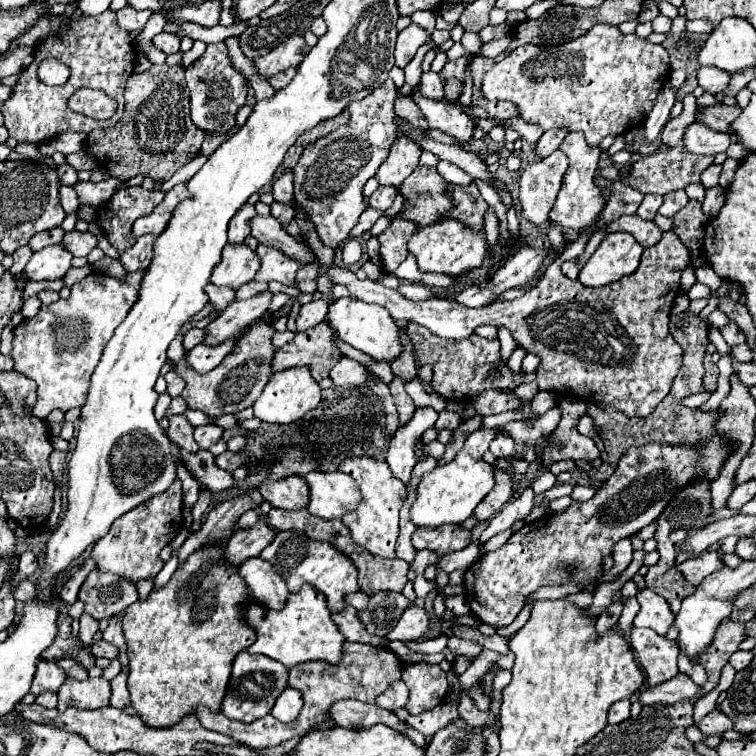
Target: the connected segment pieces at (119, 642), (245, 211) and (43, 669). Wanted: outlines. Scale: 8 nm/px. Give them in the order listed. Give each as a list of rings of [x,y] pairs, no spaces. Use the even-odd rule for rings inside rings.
[[[111,618],[108,627],[103,632],[103,639],[114,644],[119,649],[118,660],[121,665],[129,665],[127,647],[122,634],[122,623],[120,619]]]
[[[249,203],[235,213],[229,225],[229,243],[243,243],[243,239],[251,233],[251,217],[255,217],[255,207]]]
[[[39,661],[37,665],[37,673],[31,681],[31,693],[39,695],[47,689],[59,689],[63,685],[63,681],[67,679],[67,675],[63,673],[63,669],[57,667],[57,663],[53,661]]]

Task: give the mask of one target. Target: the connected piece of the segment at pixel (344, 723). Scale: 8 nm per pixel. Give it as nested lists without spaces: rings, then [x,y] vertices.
[[[355,699],[337,701],[331,707],[331,717],[341,727],[355,729],[355,727],[371,727],[373,723],[383,723],[399,733],[407,731],[407,723],[403,719],[399,719],[393,711],[379,709],[377,705],[369,705],[369,703],[359,703]]]

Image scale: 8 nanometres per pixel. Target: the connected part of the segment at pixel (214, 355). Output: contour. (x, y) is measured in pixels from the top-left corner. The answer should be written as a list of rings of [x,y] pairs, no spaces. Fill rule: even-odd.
[[[229,339],[217,347],[207,347],[207,345],[197,345],[193,347],[187,355],[185,355],[185,361],[191,369],[195,369],[197,373],[207,373],[211,369],[215,369],[223,357],[231,351],[235,339]]]

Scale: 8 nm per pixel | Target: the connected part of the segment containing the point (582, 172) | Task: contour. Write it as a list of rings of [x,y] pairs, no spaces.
[[[569,133],[563,139],[563,143],[559,145],[559,149],[567,155],[569,169],[567,169],[567,173],[563,177],[563,187],[561,187],[561,191],[557,195],[557,201],[555,201],[555,205],[553,205],[553,209],[549,213],[549,220],[555,221],[563,227],[581,231],[596,221],[599,211],[605,205],[601,201],[601,197],[599,197],[597,185],[593,183],[601,149],[599,147],[589,147],[585,143],[583,133]]]

